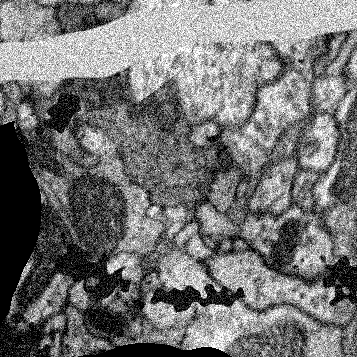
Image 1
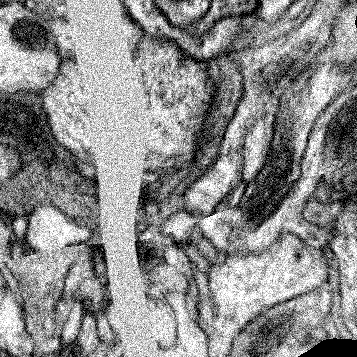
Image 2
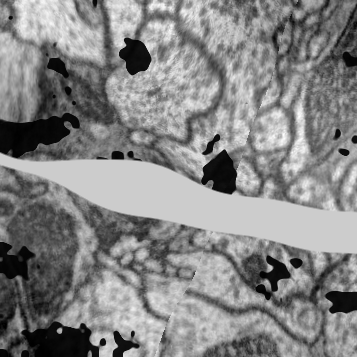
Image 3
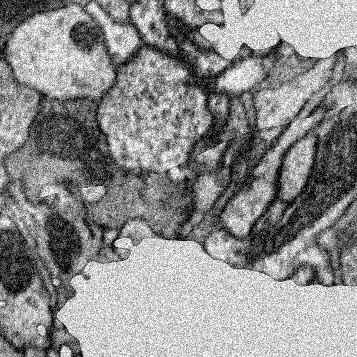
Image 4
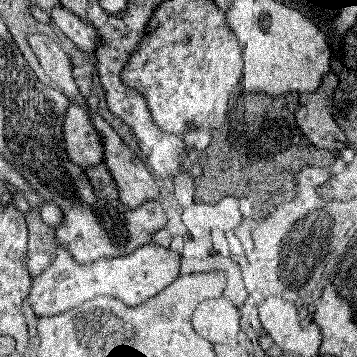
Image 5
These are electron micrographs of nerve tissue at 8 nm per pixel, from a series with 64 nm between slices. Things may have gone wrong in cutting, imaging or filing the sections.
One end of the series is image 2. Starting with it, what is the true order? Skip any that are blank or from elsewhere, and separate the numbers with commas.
2, 4, 5, 1, 3

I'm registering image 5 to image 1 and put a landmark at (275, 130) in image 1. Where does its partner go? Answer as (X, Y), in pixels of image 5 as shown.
(134, 124)

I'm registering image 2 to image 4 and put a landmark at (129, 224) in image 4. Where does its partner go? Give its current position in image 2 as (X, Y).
(38, 208)

